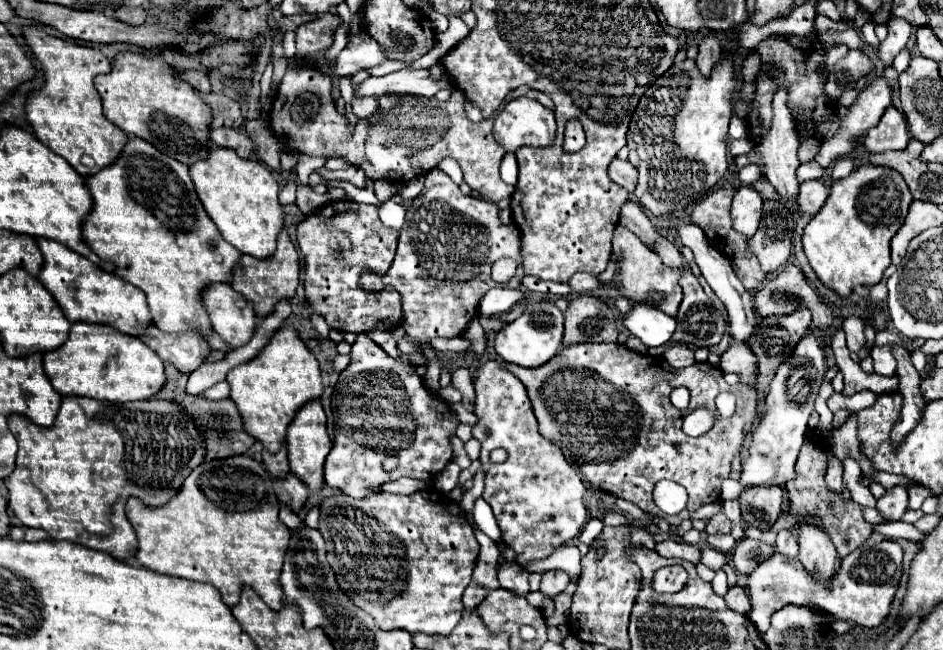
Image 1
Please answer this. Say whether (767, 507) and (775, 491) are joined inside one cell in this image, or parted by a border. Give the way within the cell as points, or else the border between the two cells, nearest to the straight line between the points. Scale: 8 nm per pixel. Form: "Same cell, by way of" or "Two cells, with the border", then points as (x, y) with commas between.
Same cell, by way of (769, 499)

